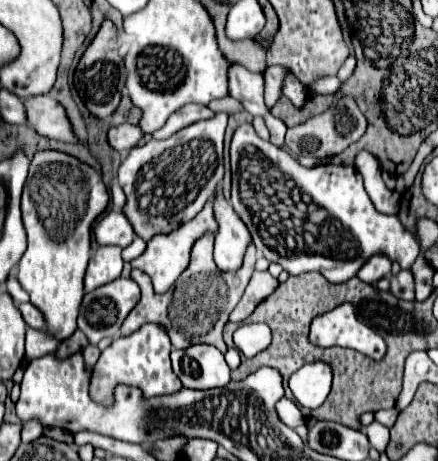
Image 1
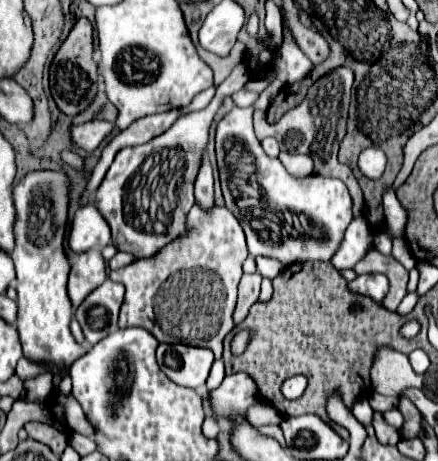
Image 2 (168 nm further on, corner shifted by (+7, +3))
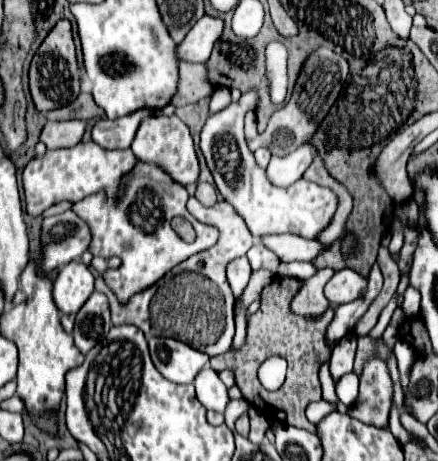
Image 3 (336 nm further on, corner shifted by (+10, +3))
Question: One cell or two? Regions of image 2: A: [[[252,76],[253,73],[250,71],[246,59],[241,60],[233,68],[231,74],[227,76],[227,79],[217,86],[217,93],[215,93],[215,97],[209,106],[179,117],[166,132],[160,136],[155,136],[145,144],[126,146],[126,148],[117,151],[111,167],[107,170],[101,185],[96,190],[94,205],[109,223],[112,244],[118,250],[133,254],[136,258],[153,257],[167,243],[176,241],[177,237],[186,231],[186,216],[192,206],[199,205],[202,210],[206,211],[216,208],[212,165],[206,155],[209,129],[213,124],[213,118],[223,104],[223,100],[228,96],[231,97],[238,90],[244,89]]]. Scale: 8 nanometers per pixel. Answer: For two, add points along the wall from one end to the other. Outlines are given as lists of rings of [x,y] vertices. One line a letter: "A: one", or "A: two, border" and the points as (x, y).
A: two, border (205, 155), (201, 158), (201, 163), (193, 183), (193, 196), (196, 204)

